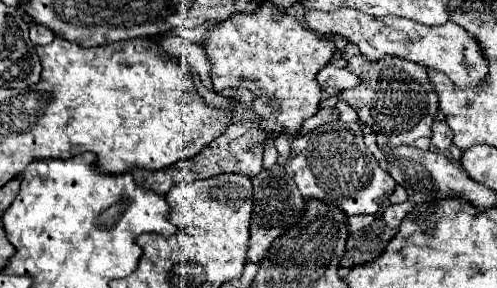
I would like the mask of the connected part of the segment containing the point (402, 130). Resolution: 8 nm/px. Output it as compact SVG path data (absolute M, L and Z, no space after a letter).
M352 43L346 45L342 57L348 61L348 69L360 77L360 85L342 91L342 99L358 113L360 121L374 131L378 147L396 149L400 145L412 145L424 151L430 149L430 127L438 113L438 95L428 79L428 71L396 57L386 57L376 63L368 61Z

